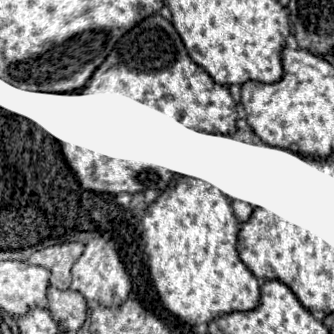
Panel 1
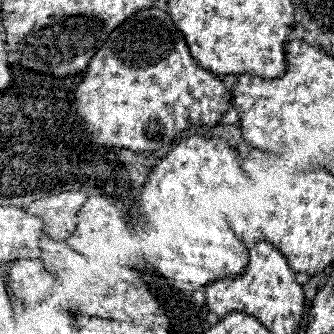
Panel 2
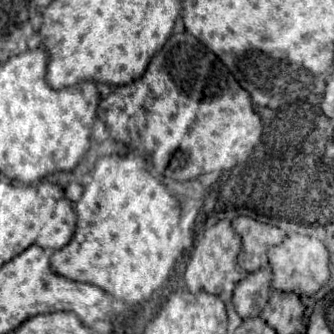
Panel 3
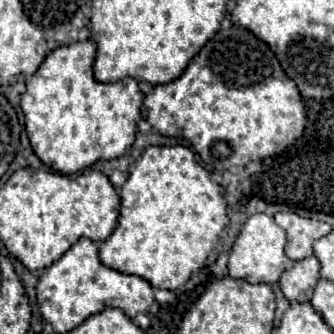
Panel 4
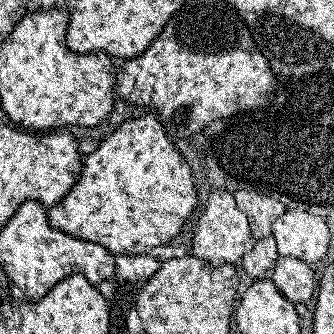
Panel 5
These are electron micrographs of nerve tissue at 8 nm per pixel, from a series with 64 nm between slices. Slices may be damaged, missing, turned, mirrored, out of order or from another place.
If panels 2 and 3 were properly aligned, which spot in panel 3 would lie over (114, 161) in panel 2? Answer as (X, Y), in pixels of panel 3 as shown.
(210, 191)

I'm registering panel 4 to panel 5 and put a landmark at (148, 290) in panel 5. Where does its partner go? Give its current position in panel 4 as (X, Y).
(191, 320)

